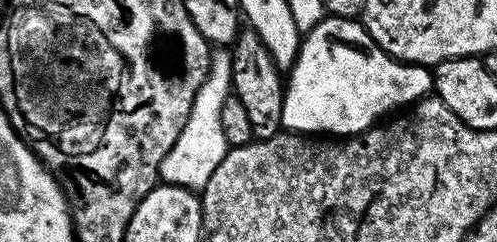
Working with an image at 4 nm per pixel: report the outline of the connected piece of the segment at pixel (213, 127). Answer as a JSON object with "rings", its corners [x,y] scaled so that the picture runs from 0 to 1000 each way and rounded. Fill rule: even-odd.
{"rings":[[[400,364],[392,380],[392,417],[380,483],[366,521],[362,566],[352,583],[346,620],[332,640],[320,690],[320,736],[340,769],[374,773],[402,789],[416,764],[421,731],[435,686],[455,645],[463,603],[443,525],[443,459],[437,430],[421,434],[431,384],[423,368]]]}

